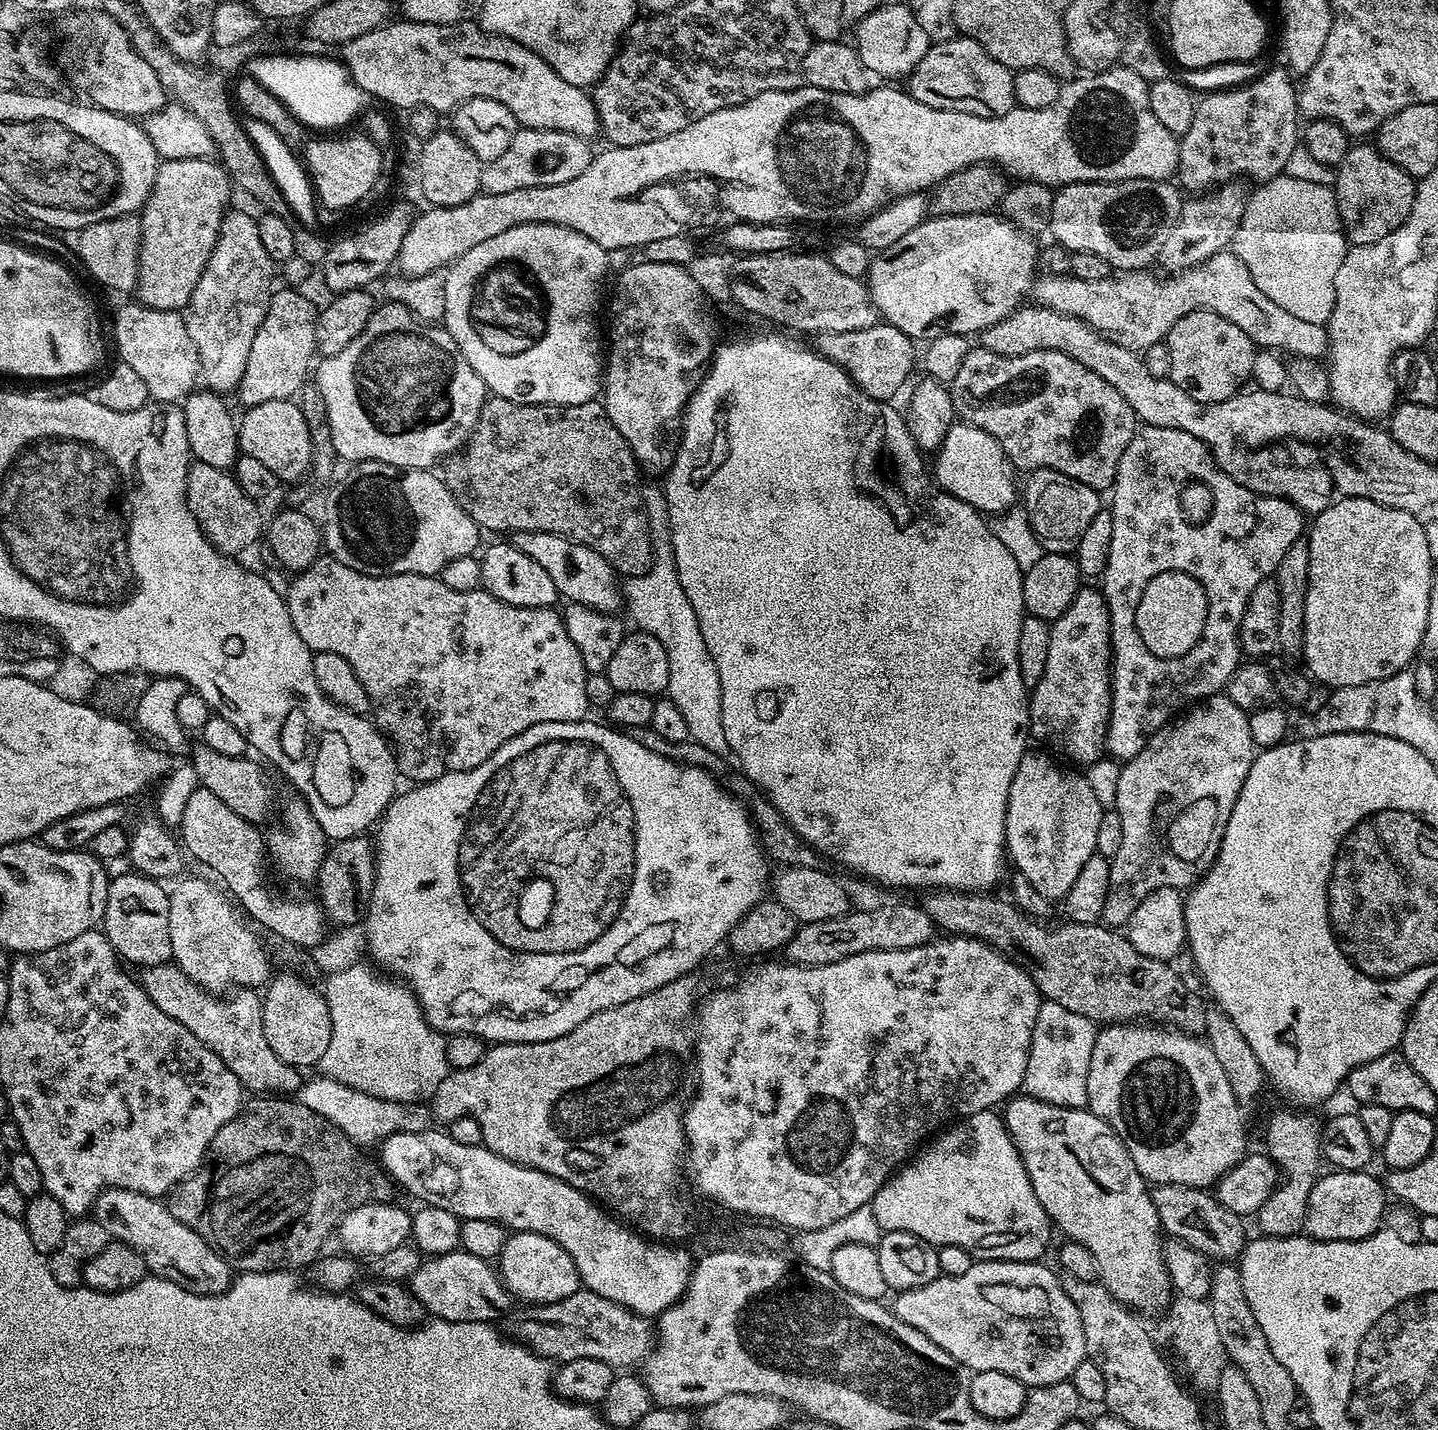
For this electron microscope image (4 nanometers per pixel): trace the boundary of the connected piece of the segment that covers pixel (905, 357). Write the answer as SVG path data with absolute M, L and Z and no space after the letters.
M877 322L866 330L842 330L841 332L822 332L815 337L815 351L834 362L870 398L891 401L892 395L909 383L912 363L917 363L918 348L912 337L902 334L892 324Z

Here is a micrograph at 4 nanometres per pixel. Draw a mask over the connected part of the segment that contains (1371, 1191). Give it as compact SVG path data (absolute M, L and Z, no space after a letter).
M1371 1171L1326 1172L1310 1190L1303 1231L1313 1240L1365 1240L1367 1236L1381 1231L1384 1208L1390 1200L1384 1197L1384 1188L1371 1176Z

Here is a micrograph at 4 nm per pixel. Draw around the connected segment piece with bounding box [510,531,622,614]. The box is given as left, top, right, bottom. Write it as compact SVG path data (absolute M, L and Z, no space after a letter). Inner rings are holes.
M518 531L511 533L510 542L522 554L535 561L546 564L550 582L554 582L557 593L569 604L581 604L593 608L596 612L619 613L622 608L622 588L618 583L618 573L602 554L545 531ZM617 580L617 584L616 584ZM620 608L620 609L619 609Z

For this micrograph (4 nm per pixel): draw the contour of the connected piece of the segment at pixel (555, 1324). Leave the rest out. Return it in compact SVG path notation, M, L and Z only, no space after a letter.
M587 1290L570 1294L570 1298L562 1298L553 1304L524 1306L521 1309L521 1312L516 1310L503 1317L503 1335L517 1344L523 1344L531 1352L535 1352L537 1356L542 1356L549 1362L567 1362L574 1358L598 1358L598 1362L606 1362L614 1370L628 1370L631 1369L628 1368L631 1364L639 1365L652 1351L654 1324L649 1317L639 1316L629 1308L623 1308L621 1304L610 1302Z

